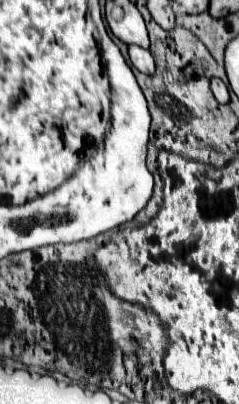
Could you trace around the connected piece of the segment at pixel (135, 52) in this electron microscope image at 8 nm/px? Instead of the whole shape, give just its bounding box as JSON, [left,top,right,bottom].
[129,46,155,74]

